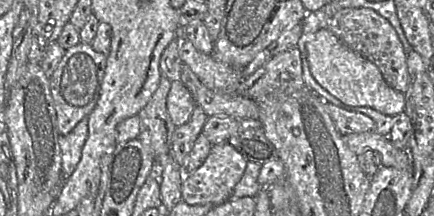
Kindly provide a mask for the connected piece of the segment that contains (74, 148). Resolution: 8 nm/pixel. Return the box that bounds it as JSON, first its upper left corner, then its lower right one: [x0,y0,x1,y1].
[59,117,88,181]

